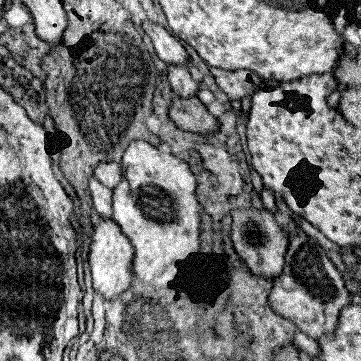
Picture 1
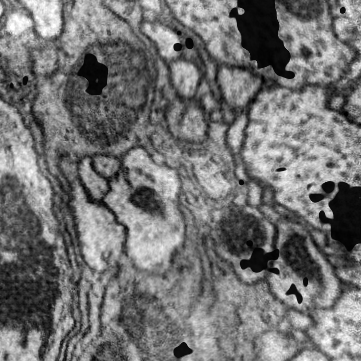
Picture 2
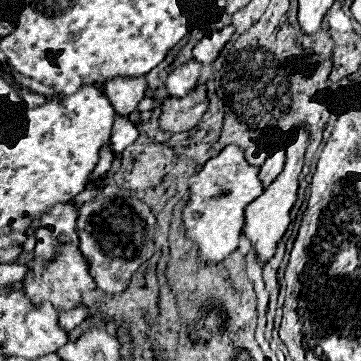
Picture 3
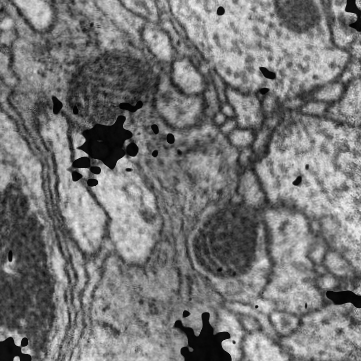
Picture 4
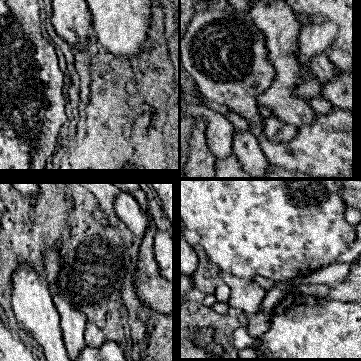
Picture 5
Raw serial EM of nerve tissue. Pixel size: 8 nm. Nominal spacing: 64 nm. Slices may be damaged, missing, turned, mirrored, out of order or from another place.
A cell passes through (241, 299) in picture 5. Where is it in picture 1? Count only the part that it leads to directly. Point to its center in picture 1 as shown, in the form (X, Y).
(238, 85)

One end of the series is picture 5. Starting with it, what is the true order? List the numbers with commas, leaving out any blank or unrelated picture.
5, 4, 3, 2, 1

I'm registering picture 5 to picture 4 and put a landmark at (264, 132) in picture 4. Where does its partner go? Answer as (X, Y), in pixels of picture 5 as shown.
(263, 308)

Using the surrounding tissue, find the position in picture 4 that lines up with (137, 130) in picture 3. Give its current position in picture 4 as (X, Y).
(231, 129)

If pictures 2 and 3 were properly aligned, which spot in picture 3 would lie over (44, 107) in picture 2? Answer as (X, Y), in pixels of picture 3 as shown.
(310, 109)

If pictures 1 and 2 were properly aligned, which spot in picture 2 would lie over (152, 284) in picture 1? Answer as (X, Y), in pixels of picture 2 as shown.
(152, 279)

